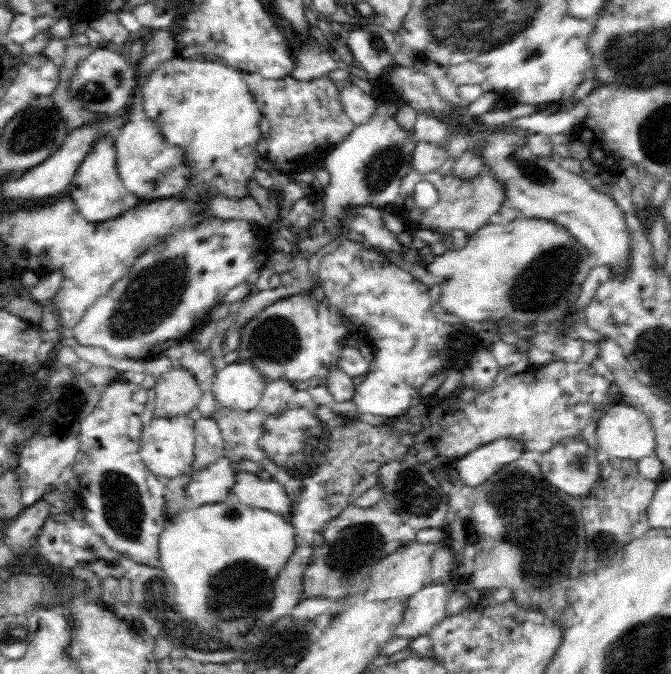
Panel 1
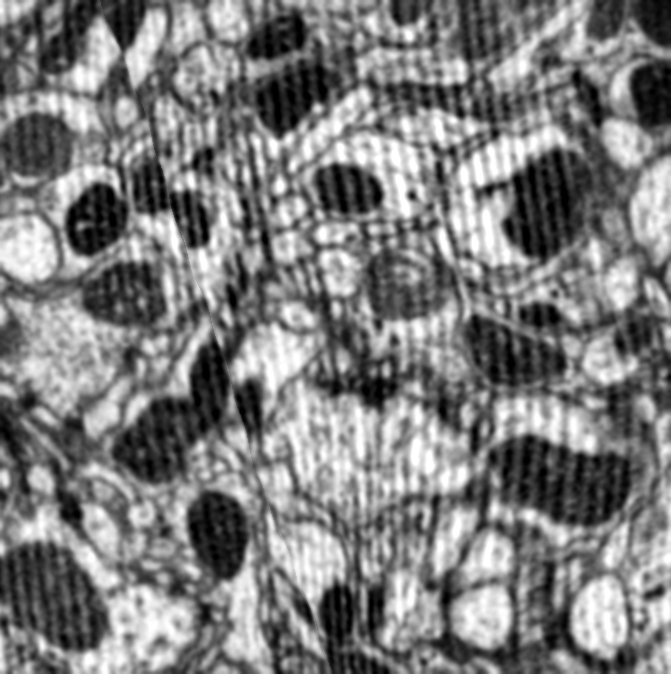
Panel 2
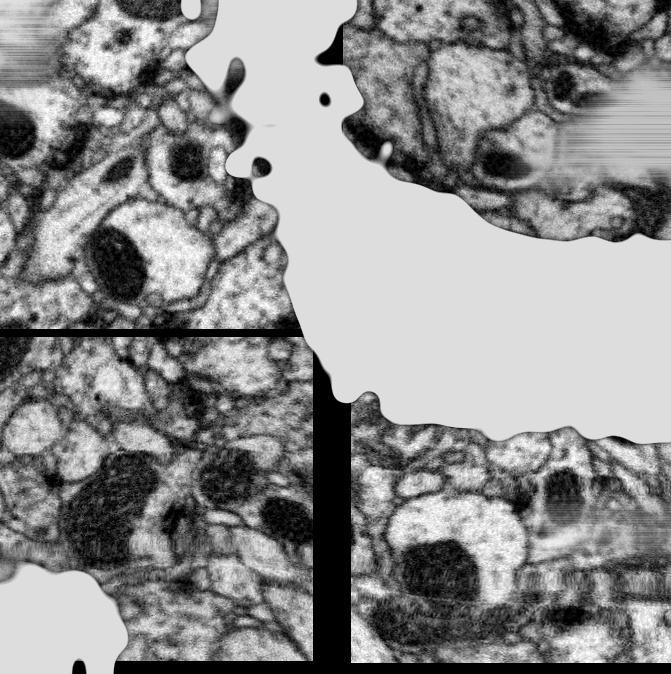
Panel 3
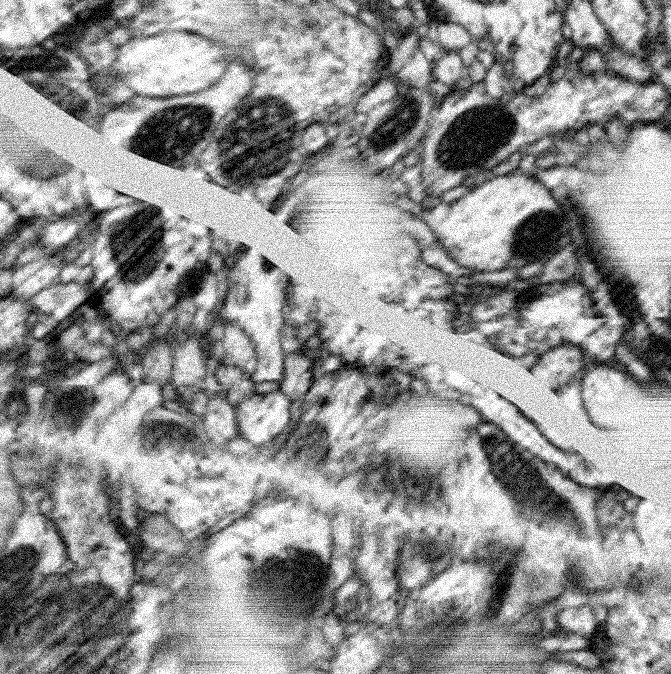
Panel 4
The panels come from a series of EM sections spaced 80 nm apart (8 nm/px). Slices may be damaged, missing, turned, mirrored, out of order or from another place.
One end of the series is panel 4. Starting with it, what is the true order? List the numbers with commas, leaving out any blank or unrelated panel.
4, 2, 3, 1

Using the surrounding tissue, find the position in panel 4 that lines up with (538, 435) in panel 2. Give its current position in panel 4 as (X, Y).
(489, 489)

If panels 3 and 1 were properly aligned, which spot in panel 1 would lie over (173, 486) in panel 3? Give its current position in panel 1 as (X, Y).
(471, 500)

